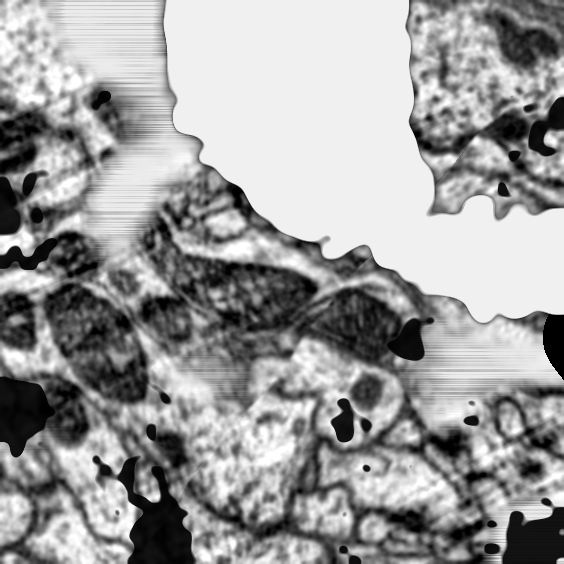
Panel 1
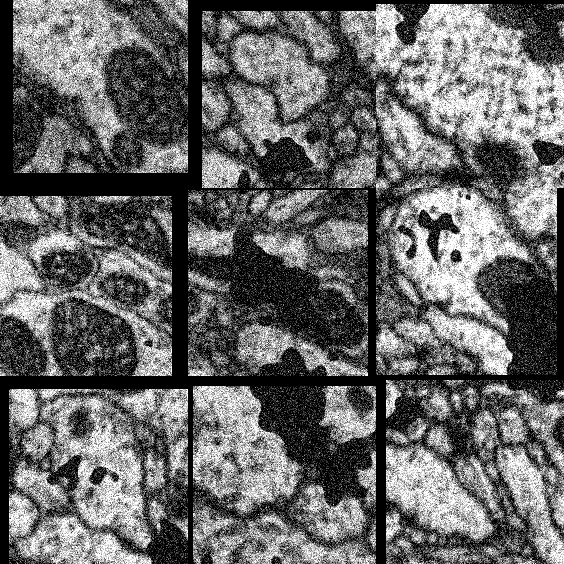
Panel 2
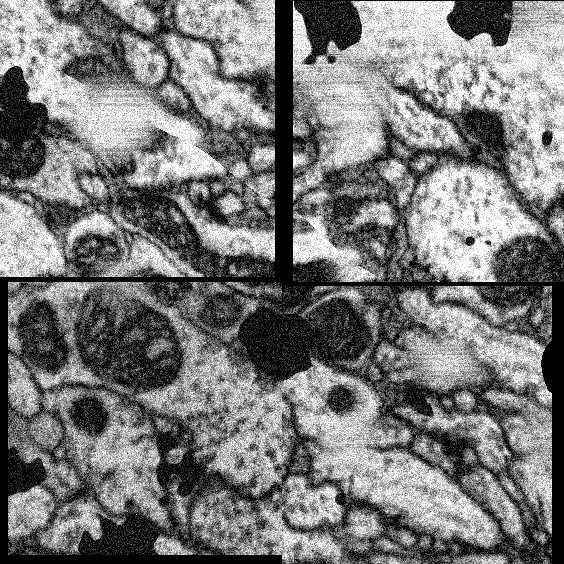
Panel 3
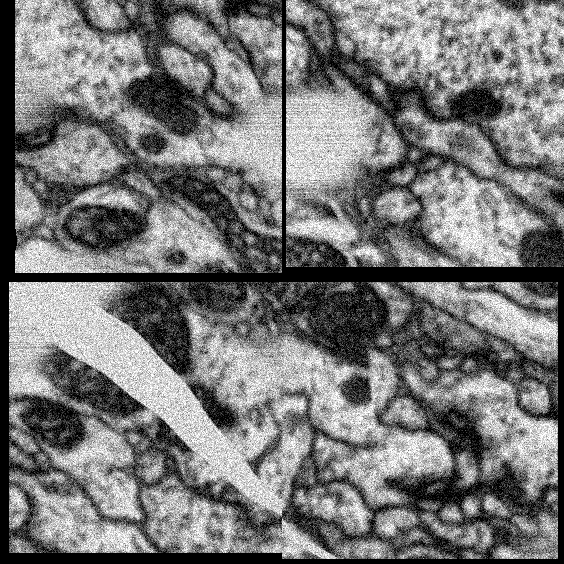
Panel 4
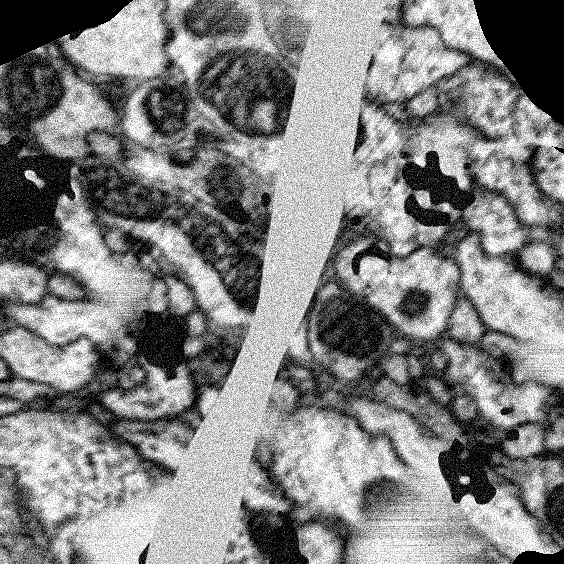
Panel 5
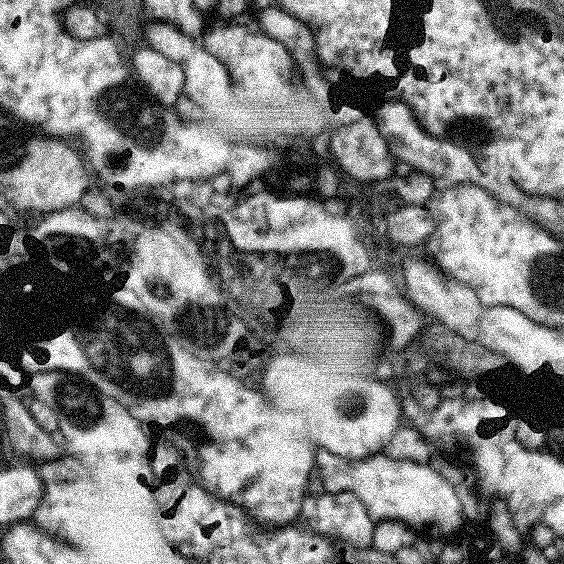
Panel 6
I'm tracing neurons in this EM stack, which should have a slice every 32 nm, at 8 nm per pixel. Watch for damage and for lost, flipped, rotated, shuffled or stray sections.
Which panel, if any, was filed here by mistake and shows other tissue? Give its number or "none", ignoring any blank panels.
none

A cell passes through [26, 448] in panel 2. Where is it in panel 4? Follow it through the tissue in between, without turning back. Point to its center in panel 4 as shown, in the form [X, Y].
[25, 441]

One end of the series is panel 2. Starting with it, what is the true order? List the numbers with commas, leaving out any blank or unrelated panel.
2, 3, 5, 1, 6, 4

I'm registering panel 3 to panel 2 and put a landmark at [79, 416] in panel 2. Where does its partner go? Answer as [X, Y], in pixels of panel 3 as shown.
[87, 408]

